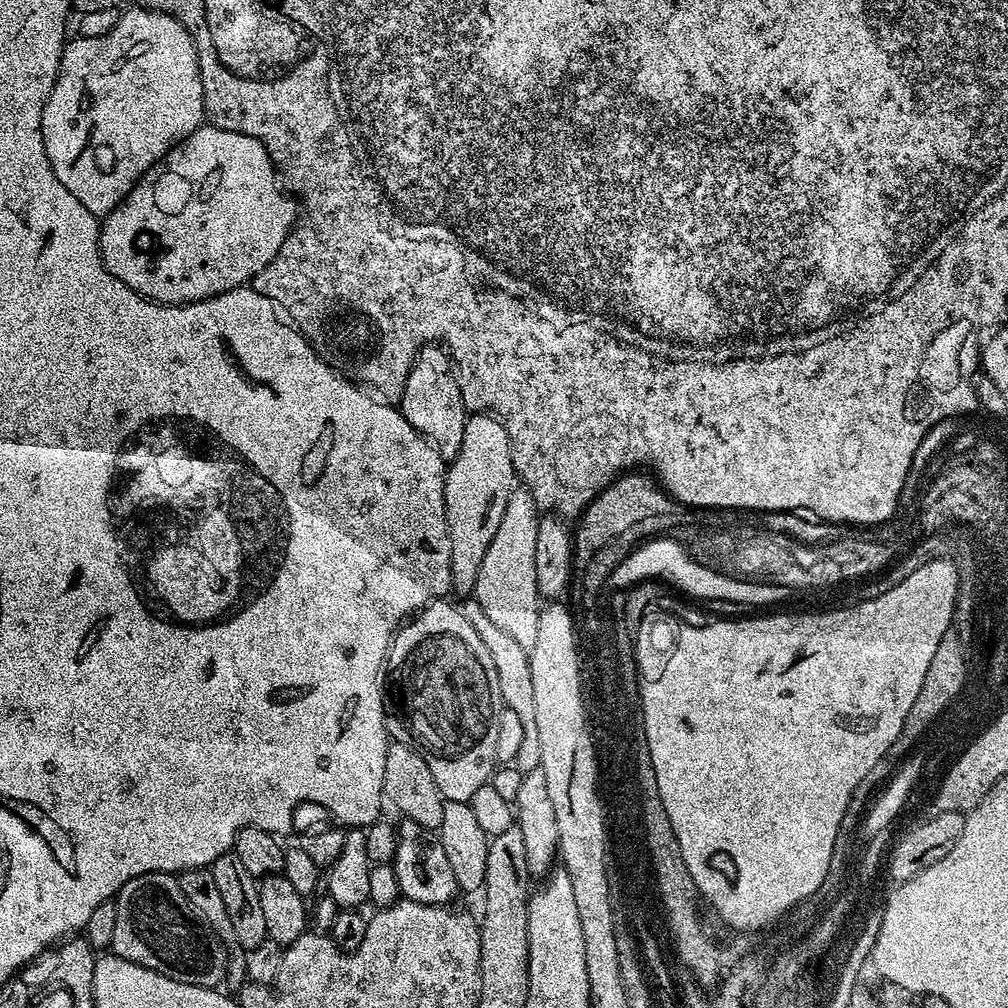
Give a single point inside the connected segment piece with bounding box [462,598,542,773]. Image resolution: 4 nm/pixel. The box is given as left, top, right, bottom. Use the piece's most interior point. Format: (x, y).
(515, 684)

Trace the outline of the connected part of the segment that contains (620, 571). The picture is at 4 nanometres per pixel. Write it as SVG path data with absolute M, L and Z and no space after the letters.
M668 536L655 537L631 549L632 552L629 556L622 562L620 560L611 569L611 586L628 590L639 583L657 580L667 585L670 583L700 600L718 600L748 606L766 606L788 600L794 596L794 590L784 585L738 580L717 572L707 563L703 561L700 563L692 558L680 543L670 539L672 538Z

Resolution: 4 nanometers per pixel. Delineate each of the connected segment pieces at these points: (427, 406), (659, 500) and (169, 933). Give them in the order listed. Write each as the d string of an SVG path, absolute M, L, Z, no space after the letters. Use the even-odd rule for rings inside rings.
M429 342L416 353L416 360L406 378L406 386L404 393L400 395L398 407L406 418L406 422L410 422L414 430L428 437L445 462L454 459L462 446L462 434L468 416L452 358L443 347Z
M640 470L625 472L610 486L606 486L600 493L584 507L574 524L572 535L572 562L577 569L583 569L591 560L597 559L605 550L607 544L616 539L627 537L632 529L636 528L662 528L666 534L671 533L670 524L674 530L681 527L684 520L685 505L678 503L668 495L651 475Z
M151 872L150 874L142 874L138 878L130 878L130 882L126 882L122 886L122 890L117 892L115 897L116 915L114 925L114 938L112 939L112 946L110 949L111 955L121 956L126 962L134 962L138 966L144 966L146 970L154 970L159 976L166 978L174 978L174 982L186 982L194 986L202 986L203 988L216 988L225 983L224 971L226 971L226 962L228 961L228 953L225 945L220 943L219 936L213 932L209 924L204 923L200 918L200 913L190 906L190 902L186 898L186 894L182 894L180 889L180 881L171 872Z

